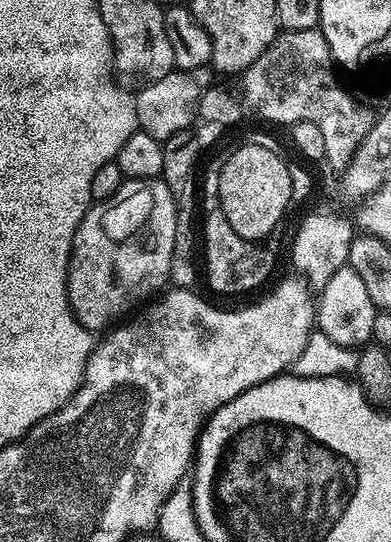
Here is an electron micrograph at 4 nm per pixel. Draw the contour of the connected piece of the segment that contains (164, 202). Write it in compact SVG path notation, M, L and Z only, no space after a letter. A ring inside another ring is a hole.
M158 177L156 179L125 179L122 182L121 188L117 190L115 201L97 201L90 206L89 212L83 217L83 221L73 238L73 248L69 254L69 272L67 273L69 308L72 309L73 315L79 321L79 325L83 325L88 331L94 333L104 332L106 329L112 328L118 321L124 320L130 313L136 312L146 301L152 300L169 283L171 253L175 249L177 204L178 200L175 198L174 192L169 191L164 179Z

